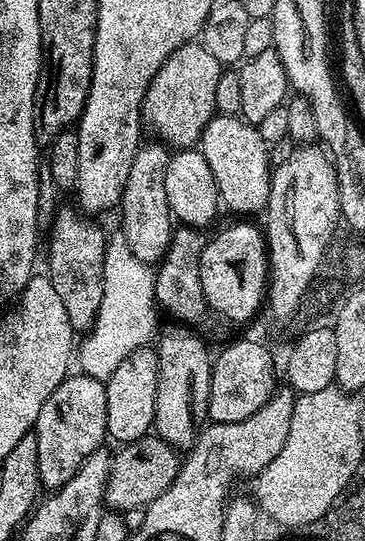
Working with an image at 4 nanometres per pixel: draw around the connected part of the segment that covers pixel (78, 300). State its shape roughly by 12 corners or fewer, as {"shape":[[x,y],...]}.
{"shape":[[78,208],[58,210],[48,269],[76,334],[105,295],[108,234]]}

